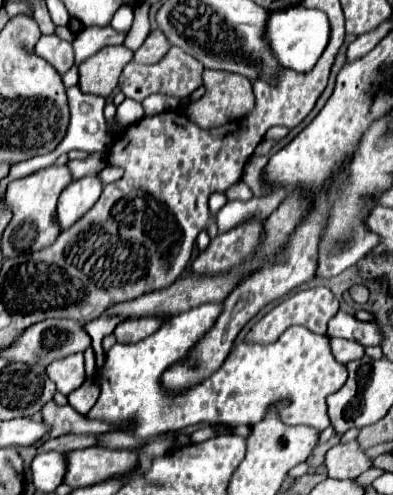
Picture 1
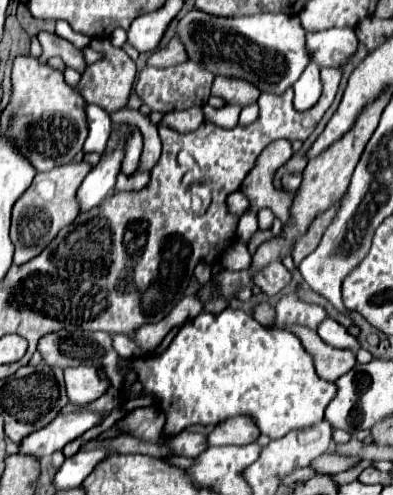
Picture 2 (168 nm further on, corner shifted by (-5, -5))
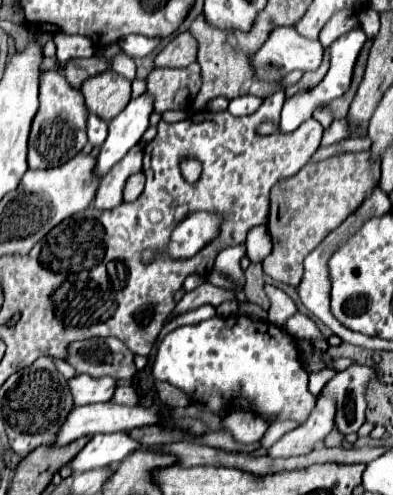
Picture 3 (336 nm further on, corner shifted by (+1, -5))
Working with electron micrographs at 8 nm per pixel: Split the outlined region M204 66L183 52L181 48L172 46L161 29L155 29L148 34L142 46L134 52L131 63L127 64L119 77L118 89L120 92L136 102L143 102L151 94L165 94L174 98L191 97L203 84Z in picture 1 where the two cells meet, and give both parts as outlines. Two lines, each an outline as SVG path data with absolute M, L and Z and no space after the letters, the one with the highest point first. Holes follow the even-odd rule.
M155 29L154 32L148 34L142 46L134 52L132 62L142 65L157 64L167 55L170 48L172 48L172 44L165 37L165 33L161 29Z
M172 46L167 55L165 55L157 64L142 65L132 62L127 64L119 77L118 89L120 92L136 102L143 102L147 96L151 94L165 94L173 96L174 98L191 97L195 91L203 84L204 66L190 56L190 54L183 52L181 48Z

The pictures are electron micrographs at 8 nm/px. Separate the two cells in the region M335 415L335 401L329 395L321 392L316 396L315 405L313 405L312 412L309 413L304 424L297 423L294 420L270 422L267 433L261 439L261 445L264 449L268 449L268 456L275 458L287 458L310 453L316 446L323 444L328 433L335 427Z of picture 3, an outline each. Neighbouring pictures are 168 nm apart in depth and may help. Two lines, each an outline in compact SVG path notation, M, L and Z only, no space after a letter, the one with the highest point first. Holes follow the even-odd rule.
M323 392L316 396L315 405L308 419L301 427L293 429L268 449L268 456L287 458L310 453L323 444L328 433L335 427L336 405L329 395Z
M283 420L279 422L270 422L267 433L264 438L261 439L261 445L264 449L270 449L272 445L275 445L285 433L290 433L293 429L301 427L300 423L294 420Z

